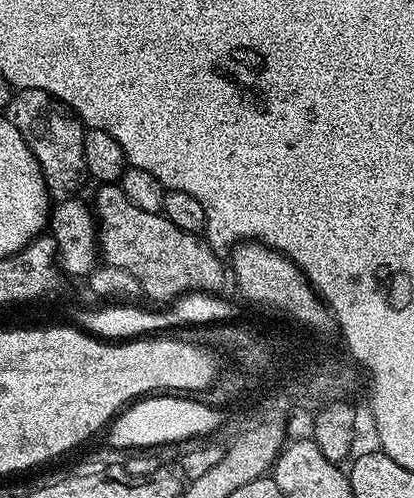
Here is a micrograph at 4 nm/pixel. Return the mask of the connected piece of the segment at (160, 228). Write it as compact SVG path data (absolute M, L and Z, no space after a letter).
M102 184L97 189L98 195L95 196L94 202L92 201L92 209L100 223L98 241L101 257L105 265L124 268L132 272L132 276L136 276L140 284L143 295L154 301L151 303L169 304L174 299L187 294L221 291L222 281L228 278L228 270L227 267L226 270L222 267L222 262L218 259L221 258L219 251L215 250L209 242L197 234L189 234L176 228L176 224L172 224L172 220L168 220L161 212L150 214L144 208L136 208L136 204L132 204L132 200L124 196L121 185Z

